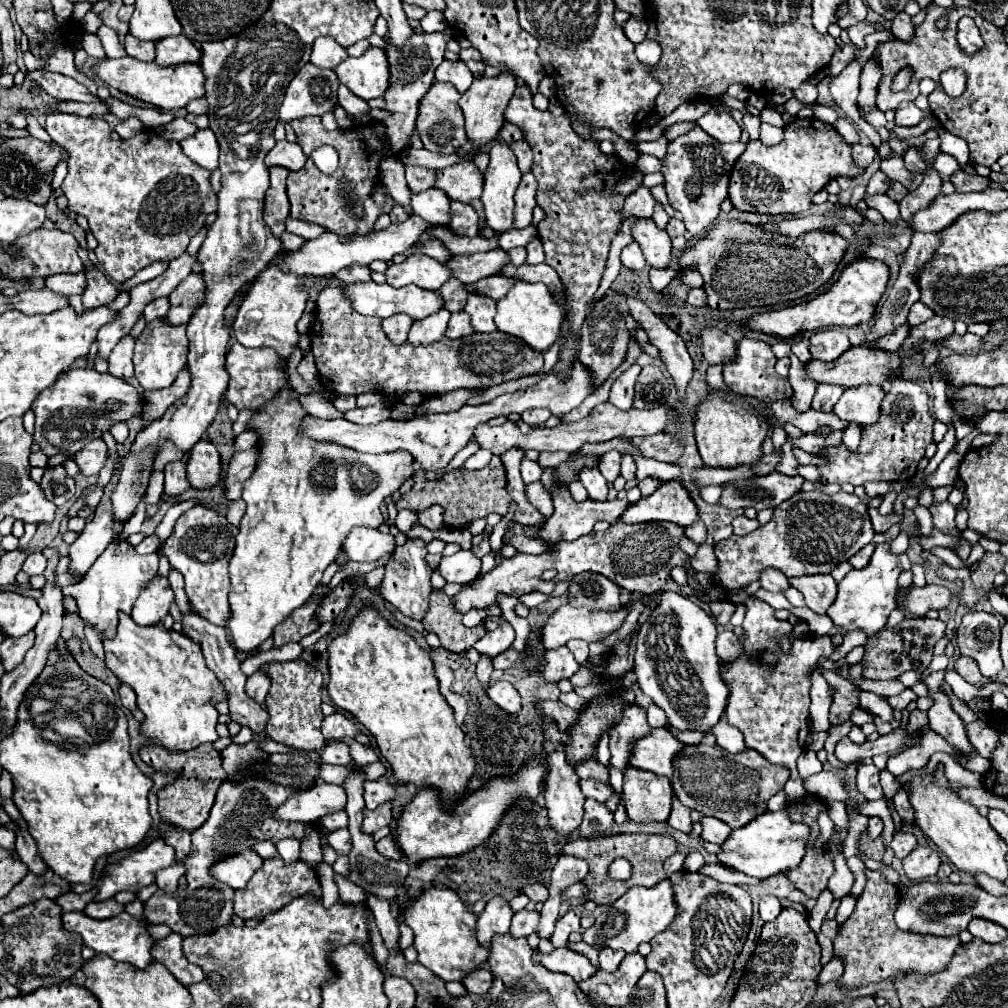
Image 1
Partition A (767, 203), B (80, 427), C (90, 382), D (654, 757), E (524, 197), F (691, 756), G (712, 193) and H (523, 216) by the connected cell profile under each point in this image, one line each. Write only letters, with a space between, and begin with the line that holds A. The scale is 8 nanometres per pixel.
A
B C
D
E H
F
G

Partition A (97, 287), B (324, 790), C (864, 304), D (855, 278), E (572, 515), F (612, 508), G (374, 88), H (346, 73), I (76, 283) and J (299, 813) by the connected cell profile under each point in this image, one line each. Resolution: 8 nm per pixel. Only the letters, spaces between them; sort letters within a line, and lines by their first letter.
A
B J
C D
E F
G H
I

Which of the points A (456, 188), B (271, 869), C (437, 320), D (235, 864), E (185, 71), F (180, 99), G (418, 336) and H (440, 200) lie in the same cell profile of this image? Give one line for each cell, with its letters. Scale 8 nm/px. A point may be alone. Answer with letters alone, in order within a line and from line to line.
A
B
C G
D
E F
H

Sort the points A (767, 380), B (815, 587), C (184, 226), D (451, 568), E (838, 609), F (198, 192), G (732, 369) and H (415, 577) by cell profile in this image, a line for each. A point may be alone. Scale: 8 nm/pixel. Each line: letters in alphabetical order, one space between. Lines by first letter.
A G
B
C F
D
E
H

